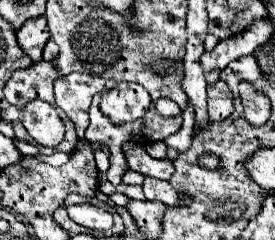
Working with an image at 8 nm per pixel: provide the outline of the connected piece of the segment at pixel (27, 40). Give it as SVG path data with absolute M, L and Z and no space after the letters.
M40 16L40 18L26 20L24 26L16 32L16 38L18 38L20 48L24 48L24 52L34 62L40 62L42 60L42 48L50 38L50 32L48 32L48 26L46 26L46 18Z

